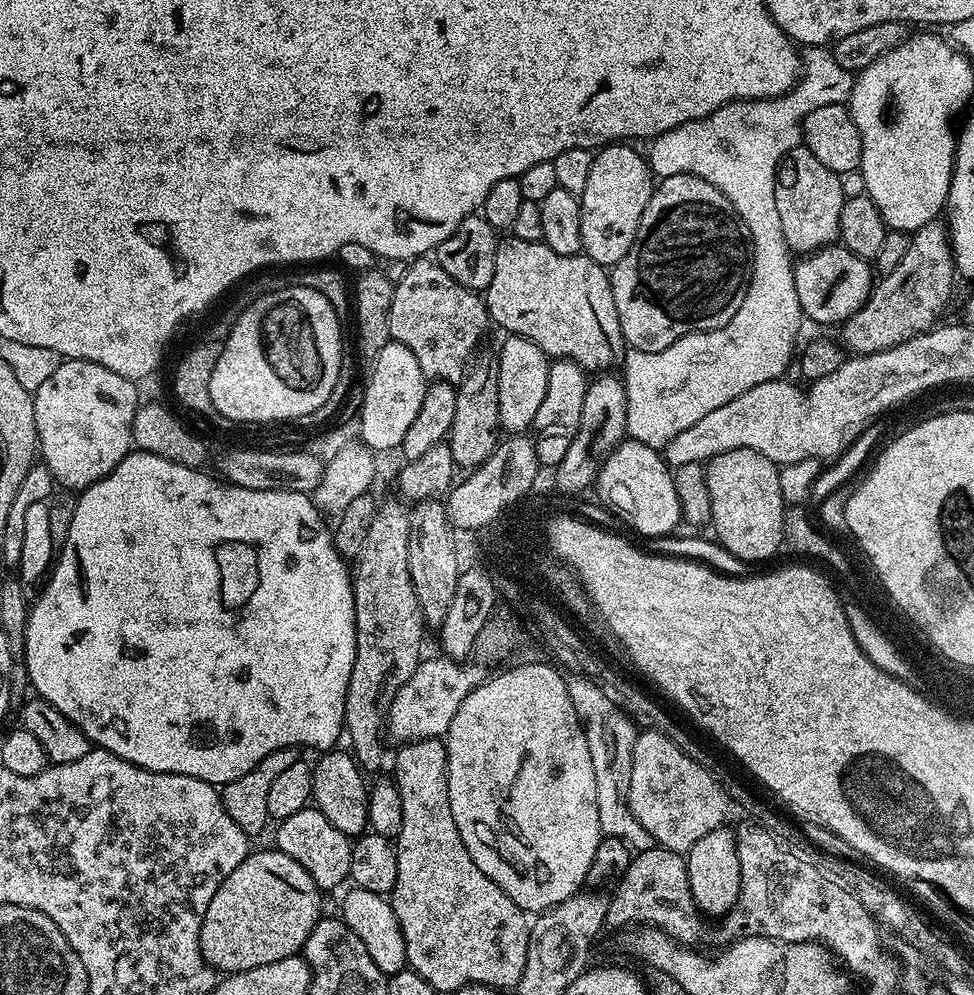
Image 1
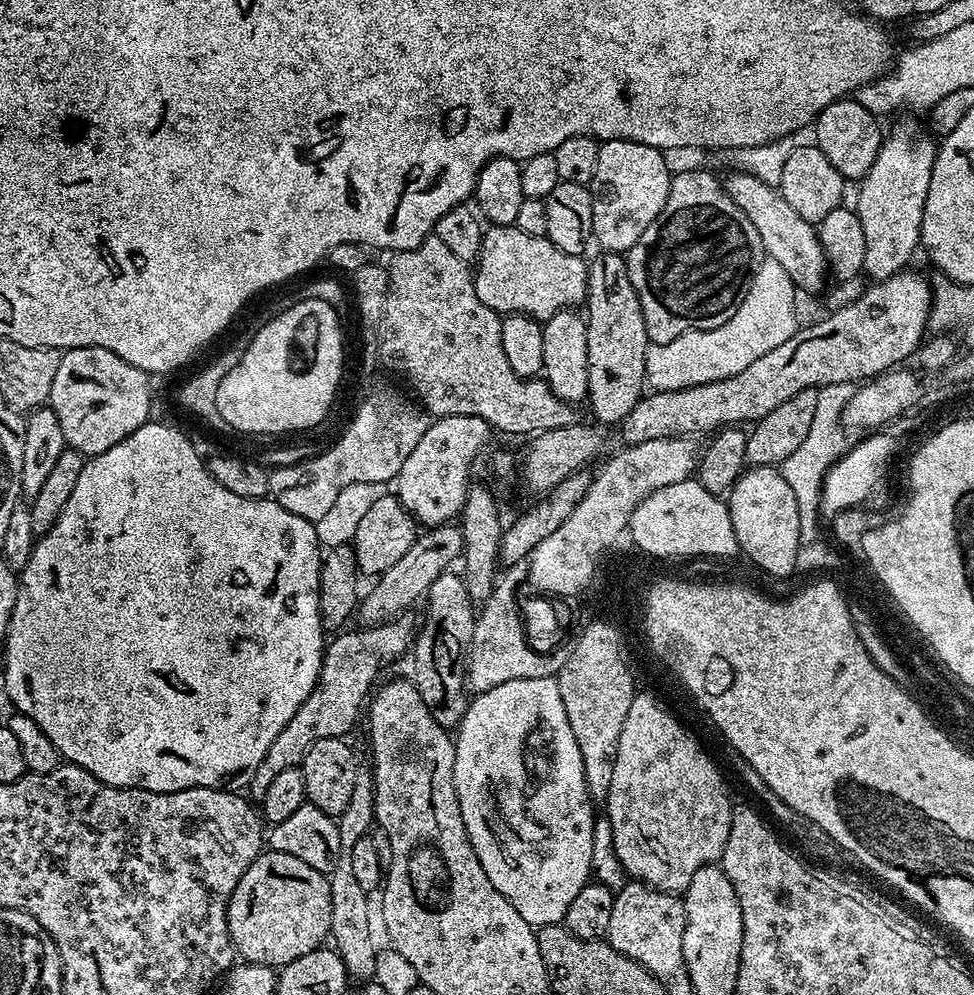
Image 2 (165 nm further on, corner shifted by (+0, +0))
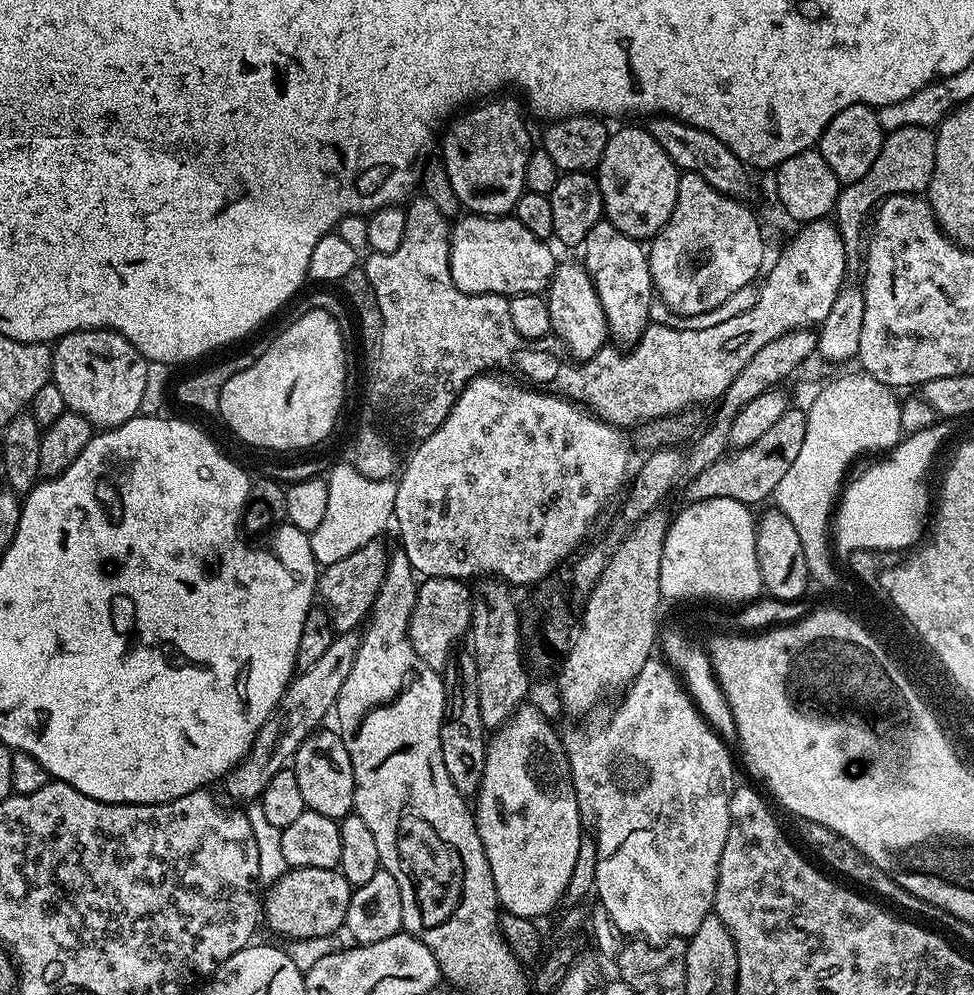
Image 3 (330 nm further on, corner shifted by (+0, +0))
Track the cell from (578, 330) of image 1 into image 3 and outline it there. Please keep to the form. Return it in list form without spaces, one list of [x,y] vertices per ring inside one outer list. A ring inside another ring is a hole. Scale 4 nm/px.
[[[464,214],[451,225],[450,239],[446,244],[450,278],[454,278],[454,286],[466,294],[493,292],[509,298],[531,292],[540,294],[547,289],[558,263],[552,246],[551,243],[536,240],[534,234],[530,234],[530,230],[516,220],[515,215]]]

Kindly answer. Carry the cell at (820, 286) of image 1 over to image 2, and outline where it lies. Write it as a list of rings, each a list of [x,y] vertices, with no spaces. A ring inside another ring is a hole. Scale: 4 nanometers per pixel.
[[[732,170],[729,173],[729,176],[723,177],[722,180],[724,190],[743,210],[746,218],[750,218],[754,230],[758,230],[763,255],[769,260],[778,262],[778,266],[782,266],[782,270],[790,274],[792,283],[801,293],[816,291],[819,293],[825,287],[824,275],[827,277],[830,269],[826,254],[820,245],[817,225],[804,220],[802,214],[797,214],[790,206],[790,202],[786,202],[786,198],[782,198],[782,194],[773,185],[745,172]]]

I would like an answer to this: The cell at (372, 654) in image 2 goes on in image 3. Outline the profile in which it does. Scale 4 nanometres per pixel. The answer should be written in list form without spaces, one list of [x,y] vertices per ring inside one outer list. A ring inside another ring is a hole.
[[[429,576],[417,587],[416,609],[412,611],[408,637],[418,650],[418,658],[430,666],[430,670],[443,673],[453,659],[452,651],[460,639],[465,639],[472,622],[474,592],[465,581],[441,576]]]

